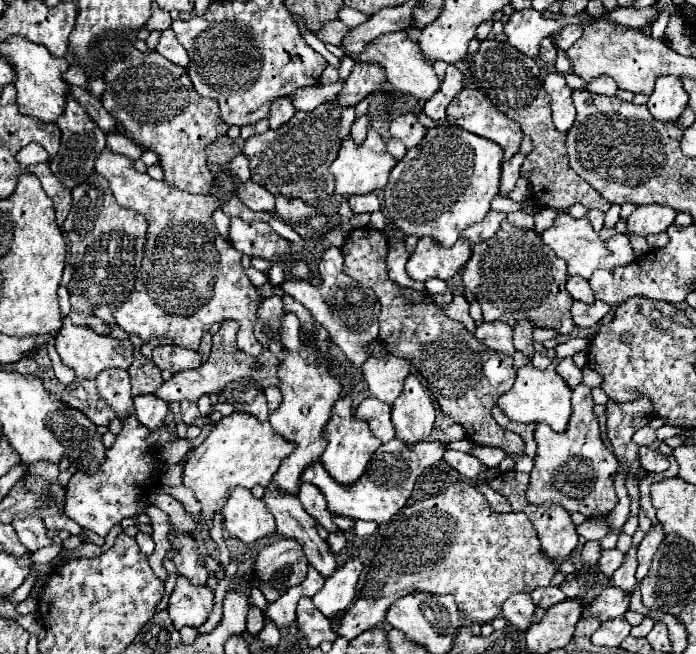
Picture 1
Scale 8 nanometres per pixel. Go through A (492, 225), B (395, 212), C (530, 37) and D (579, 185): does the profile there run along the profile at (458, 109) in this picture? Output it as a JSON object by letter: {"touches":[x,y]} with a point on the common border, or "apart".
{"A":"apart","B":{"touches":[480,136]},"C":"apart","D":{"touches":[491,101]}}

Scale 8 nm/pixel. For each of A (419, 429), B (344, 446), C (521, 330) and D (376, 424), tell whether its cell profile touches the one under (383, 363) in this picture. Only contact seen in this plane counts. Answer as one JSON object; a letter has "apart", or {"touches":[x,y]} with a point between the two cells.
{"A":{"touches":[402,389]},"B":"apart","C":"apart","D":{"touches":[382,400]}}

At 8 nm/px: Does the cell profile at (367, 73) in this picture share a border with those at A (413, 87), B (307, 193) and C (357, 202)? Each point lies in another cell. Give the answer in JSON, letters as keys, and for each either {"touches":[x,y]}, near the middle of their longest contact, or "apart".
{"A":{"touches":[376,65]},"B":{"touches":[341,105]},"C":"apart"}

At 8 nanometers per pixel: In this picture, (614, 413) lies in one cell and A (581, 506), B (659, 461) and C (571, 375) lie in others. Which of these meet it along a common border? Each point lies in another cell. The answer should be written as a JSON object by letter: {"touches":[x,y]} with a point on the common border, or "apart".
{"A":{"touches":[615,456]},"B":{"touches":[638,454]},"C":"apart"}

